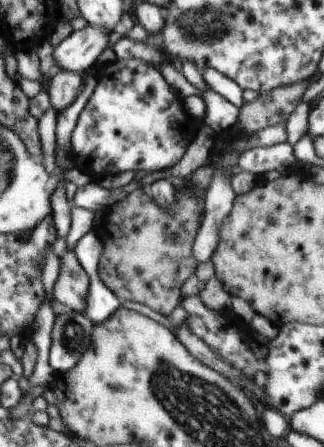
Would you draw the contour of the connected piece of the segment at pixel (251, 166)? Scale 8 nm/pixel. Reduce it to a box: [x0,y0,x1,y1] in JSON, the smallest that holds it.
[234,142,297,179]

